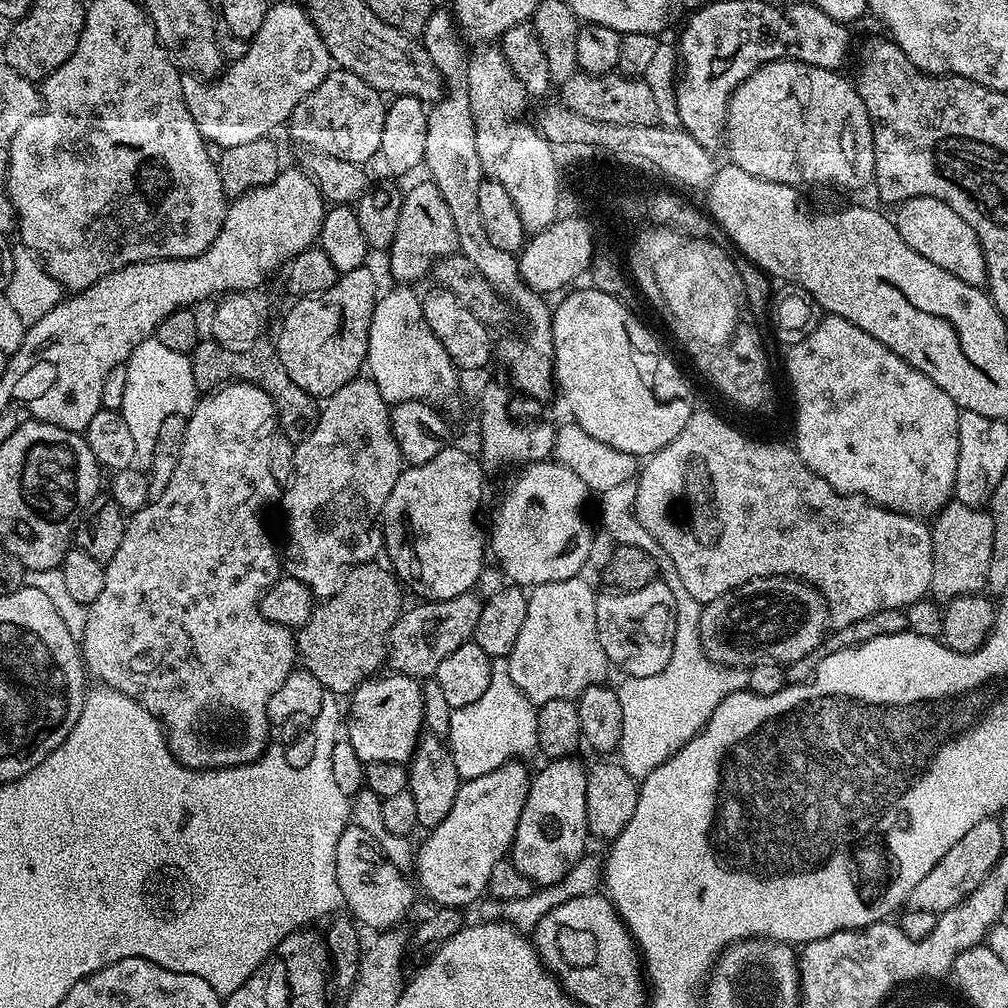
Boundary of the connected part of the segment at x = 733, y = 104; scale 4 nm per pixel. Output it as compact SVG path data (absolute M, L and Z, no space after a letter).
M771 60L754 70L728 100L726 148L728 144L731 163L754 178L793 186L833 184L836 188L864 188L871 185L876 175L872 119L856 93L855 83L840 75L844 74L803 64L800 60Z

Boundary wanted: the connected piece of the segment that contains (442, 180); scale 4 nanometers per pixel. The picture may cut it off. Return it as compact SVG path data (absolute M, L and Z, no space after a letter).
M437 7L430 14L430 22L426 22L426 30L422 37L422 43L426 54L430 54L430 58L434 62L434 66L438 66L438 70L444 79L444 87L446 89L442 99L436 101L435 104L428 108L428 121L426 122L426 154L424 155L423 167L428 168L428 172L433 183L436 183L444 201L446 202L450 214L454 218L454 230L456 231L456 242L458 245L459 255L470 258L470 262L474 262L474 266L478 266L478 270L482 270L482 274L486 274L486 278L498 290L498 294L503 296L509 305L512 304L516 308L524 311L524 320L528 323L528 329L525 330L524 336L508 336L504 341L497 343L494 348L495 355L500 356L500 360L504 363L506 371L512 375L510 384L517 393L525 392L528 396L533 396L536 400L544 400L551 392L554 392L554 342L552 341L552 314L553 309L544 305L545 297L528 287L523 278L520 276L519 259L513 253L506 250L498 250L498 246L494 246L494 242L490 242L490 237L486 234L486 226L482 224L482 213L478 206L478 186L486 179L482 170L482 162L478 158L478 142L476 141L476 123L472 117L472 107L470 106L470 94L468 93L468 61L469 57L464 56L465 41L462 39L462 33L456 27L456 21L453 13L447 7Z

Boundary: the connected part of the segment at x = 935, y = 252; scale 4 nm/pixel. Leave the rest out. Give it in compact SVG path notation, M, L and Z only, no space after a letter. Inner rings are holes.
M919 196L903 201L896 210L896 229L898 234L902 234L910 250L918 250L922 258L930 258L934 266L942 266L942 270L954 274L954 278L962 278L962 282L970 286L984 288L987 285L988 271L982 246L971 226L962 222L962 218L958 218L958 214L954 214L954 210L946 206L946 202L938 202L938 198Z

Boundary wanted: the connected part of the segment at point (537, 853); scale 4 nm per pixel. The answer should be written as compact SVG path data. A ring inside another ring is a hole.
M569 758L567 760L548 760L545 768L540 773L531 777L528 785L528 797L522 806L522 814L518 818L516 833L512 839L510 859L527 880L533 885L543 886L546 884L557 884L568 869L585 855L584 848L590 841L588 823L586 822L586 778L588 773L585 765L579 764L579 759Z

